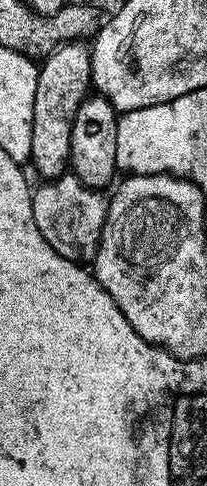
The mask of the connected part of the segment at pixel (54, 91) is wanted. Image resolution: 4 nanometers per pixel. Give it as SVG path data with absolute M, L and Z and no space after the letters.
M67 41L57 46L40 62L35 83L35 115L31 127L29 161L41 179L62 177L70 168L71 127L82 101L91 93L91 49L81 41Z

